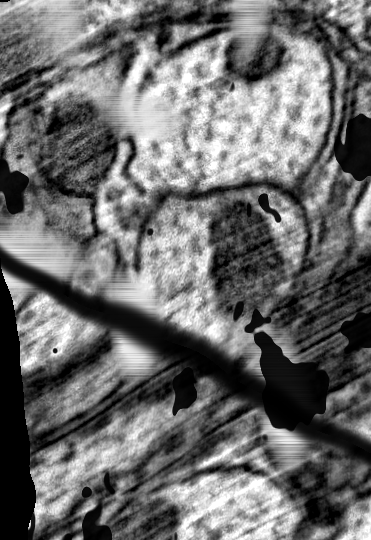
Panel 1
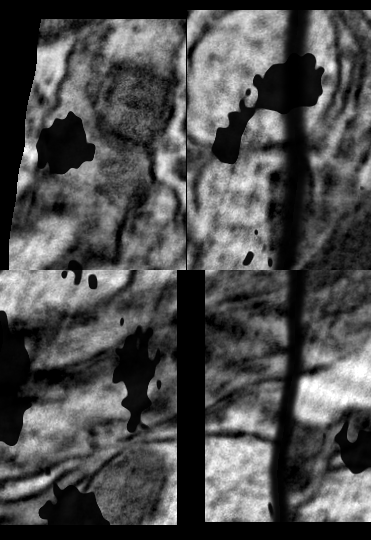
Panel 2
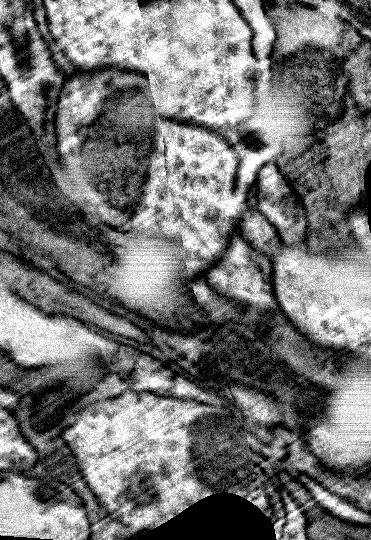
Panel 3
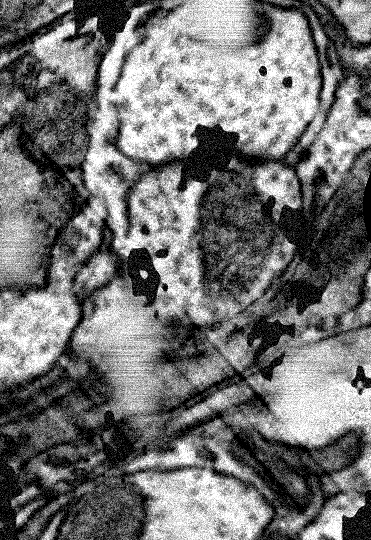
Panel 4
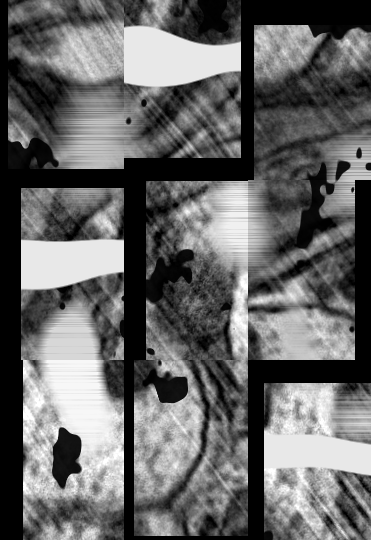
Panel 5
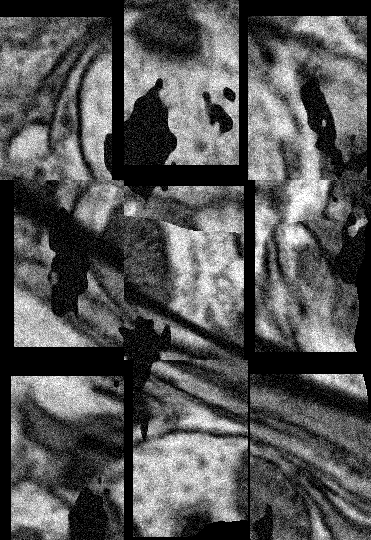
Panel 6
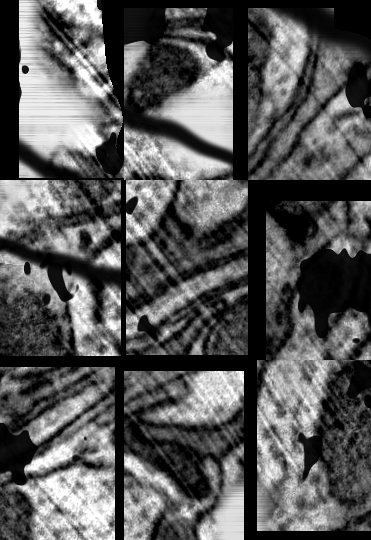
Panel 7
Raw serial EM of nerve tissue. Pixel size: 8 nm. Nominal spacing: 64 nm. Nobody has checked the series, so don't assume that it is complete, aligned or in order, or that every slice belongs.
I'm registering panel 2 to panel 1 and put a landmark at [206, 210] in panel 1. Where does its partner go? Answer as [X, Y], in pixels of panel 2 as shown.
[264, 161]

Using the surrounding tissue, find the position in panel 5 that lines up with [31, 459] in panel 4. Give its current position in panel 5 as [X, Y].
[286, 146]

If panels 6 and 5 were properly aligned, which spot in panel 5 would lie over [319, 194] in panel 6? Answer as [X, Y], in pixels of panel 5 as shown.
[240, 349]

